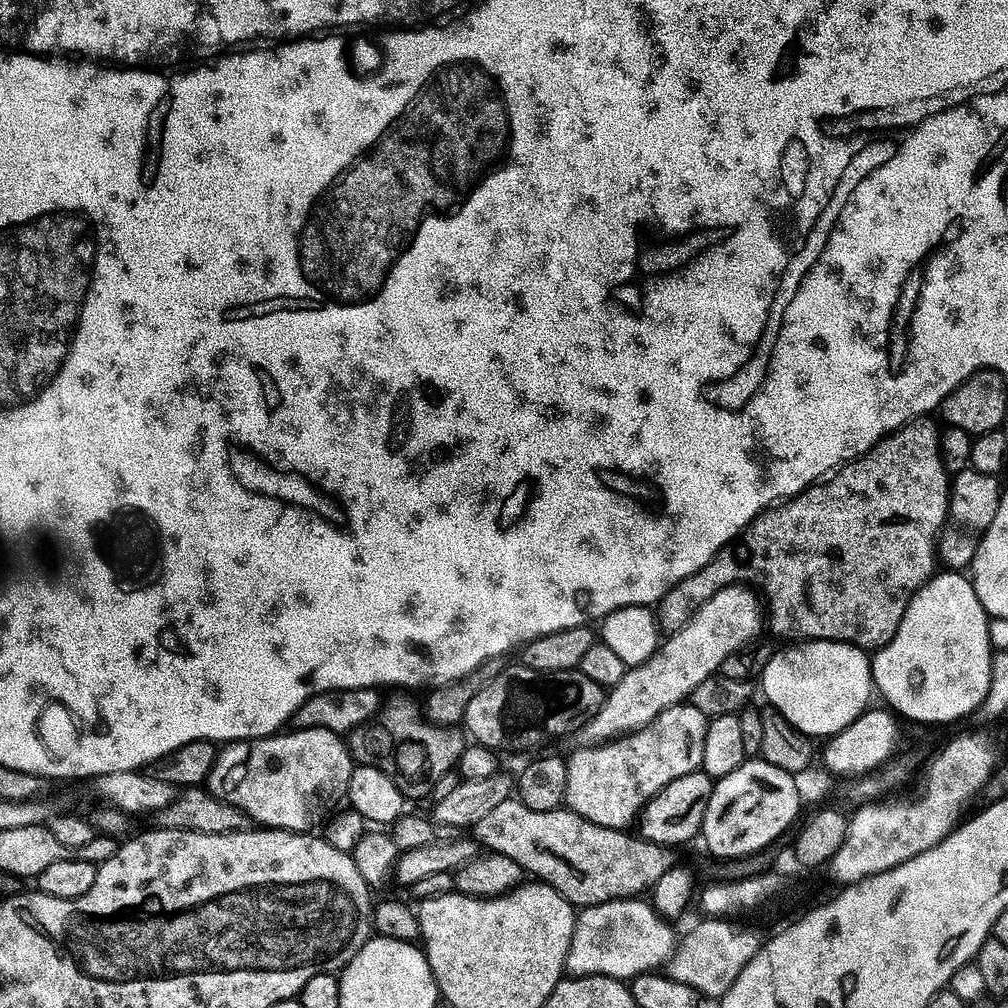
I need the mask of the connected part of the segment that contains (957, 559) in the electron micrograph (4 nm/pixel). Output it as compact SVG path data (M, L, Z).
M967 468L965 472L957 472L952 486L952 504L948 508L948 522L938 541L938 560L948 570L971 569L978 552L979 544L990 530L994 518L998 516L998 508L1002 493L1001 477L990 474L978 474L978 470Z

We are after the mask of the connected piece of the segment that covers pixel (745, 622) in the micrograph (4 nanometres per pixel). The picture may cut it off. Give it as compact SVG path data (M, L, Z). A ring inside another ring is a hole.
M737 586L714 594L714 598L690 618L682 631L671 633L660 644L644 665L628 669L622 682L607 693L602 710L585 723L583 743L588 746L607 744L630 732L642 730L666 710L685 703L706 678L719 673L722 662L726 662L730 654L752 643L763 633L760 632L763 628L765 631L766 612L761 597L751 587Z

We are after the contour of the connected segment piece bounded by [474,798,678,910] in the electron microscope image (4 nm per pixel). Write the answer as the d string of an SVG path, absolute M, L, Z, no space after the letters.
M517 798L508 799L474 827L474 839L481 849L513 859L529 877L549 884L577 910L607 904L610 900L643 897L651 893L667 872L678 864L677 853L673 849L663 844L652 844L636 834L628 835L632 834L618 828L603 828L571 810L535 813Z

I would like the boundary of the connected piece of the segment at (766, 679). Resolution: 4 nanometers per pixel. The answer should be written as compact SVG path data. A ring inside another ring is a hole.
M813 640L793 645L794 648L777 651L766 666L760 679L760 686L770 705L784 717L789 726L800 734L817 740L831 738L846 730L871 707L870 700L875 693L872 661L869 653L848 643L834 643L832 640Z

